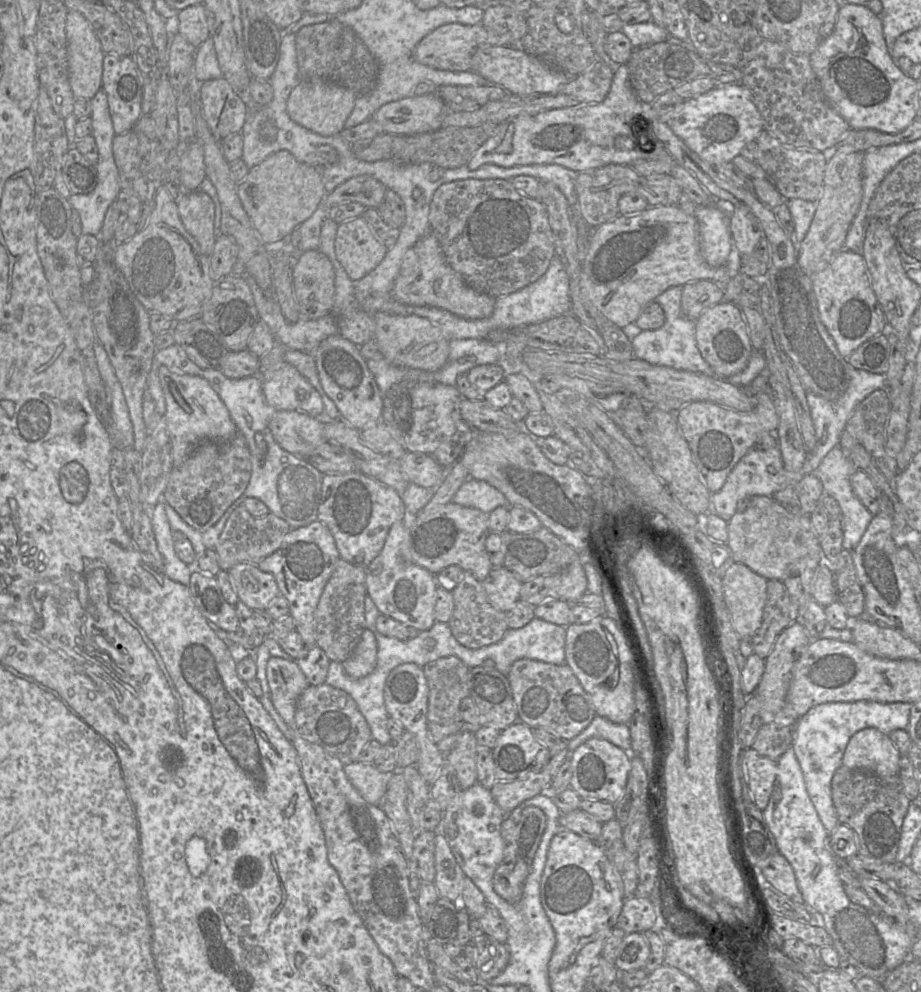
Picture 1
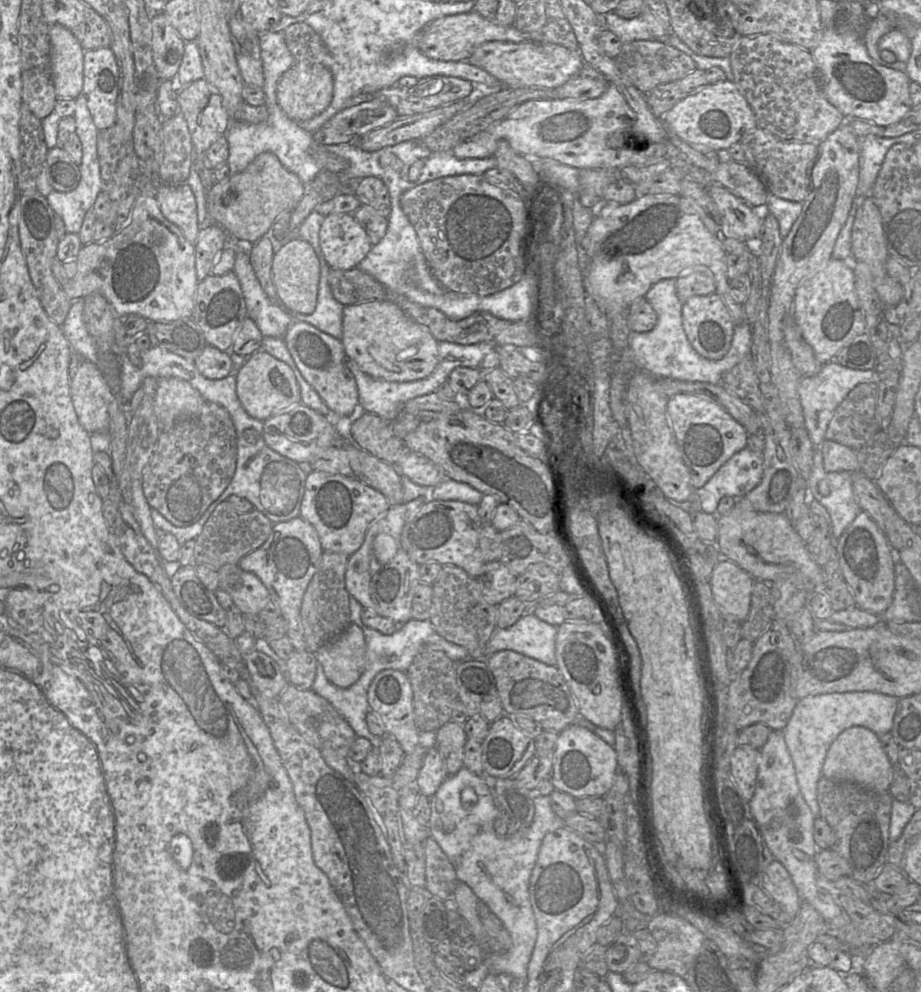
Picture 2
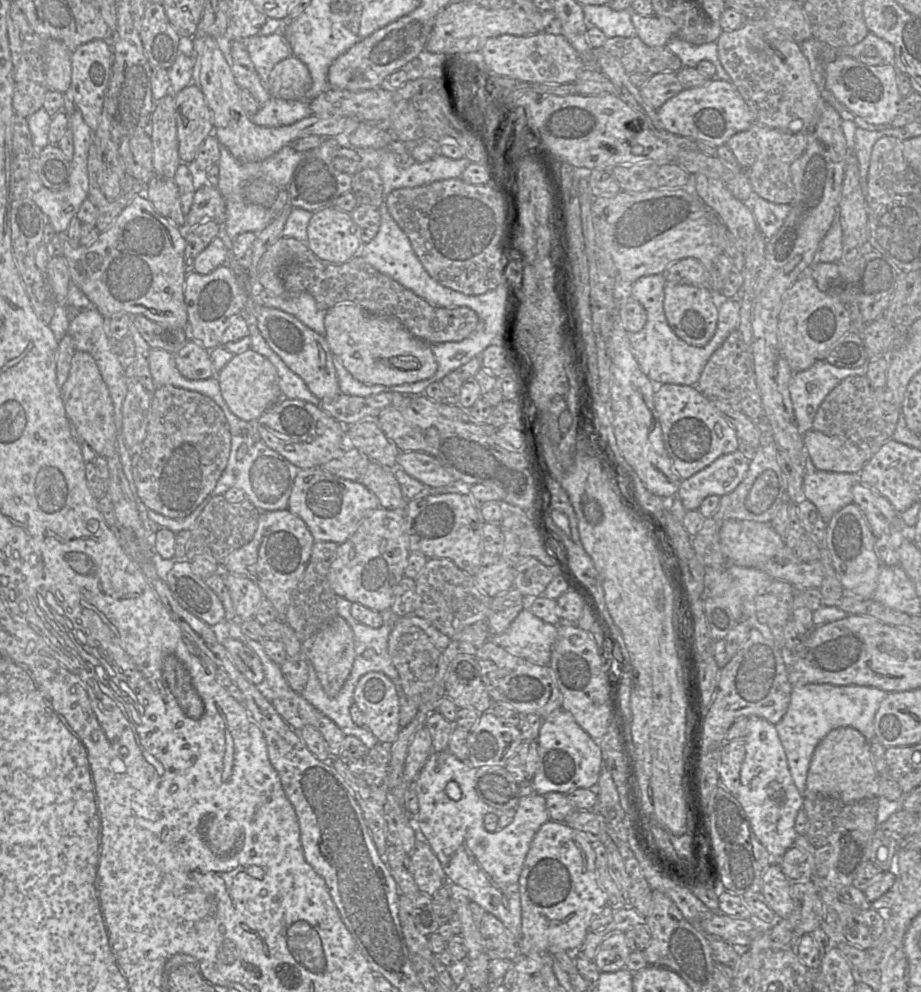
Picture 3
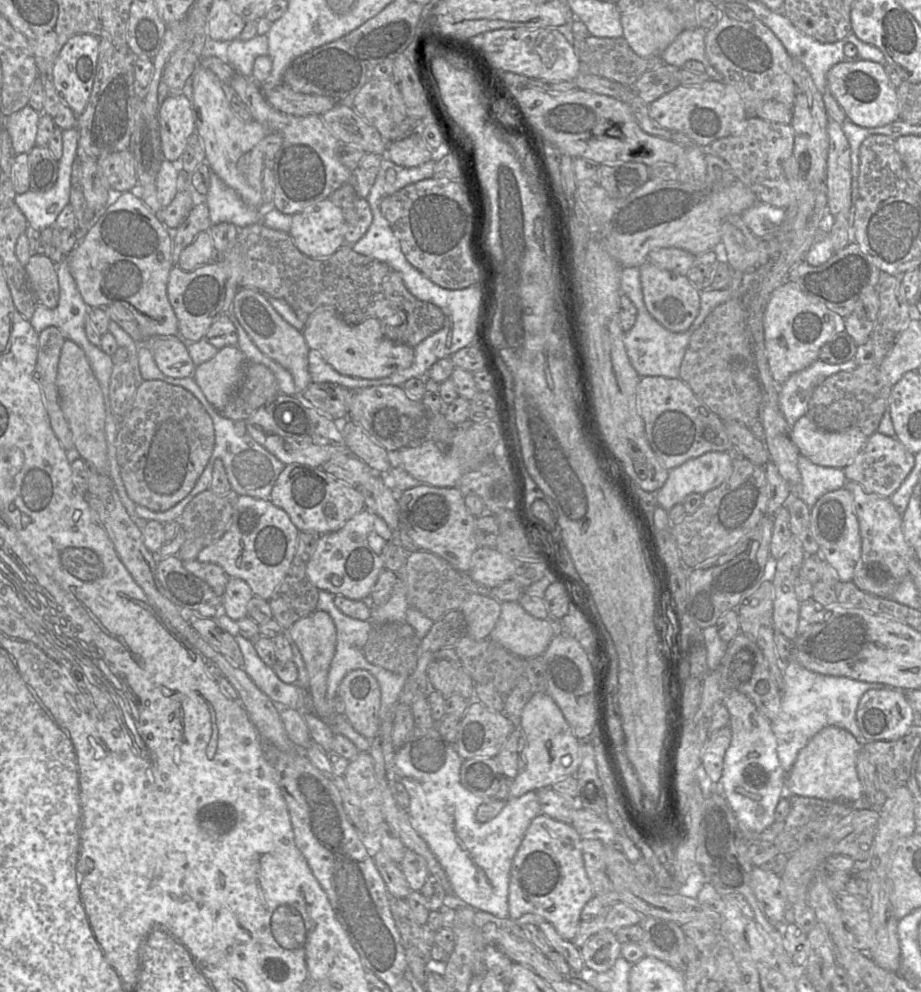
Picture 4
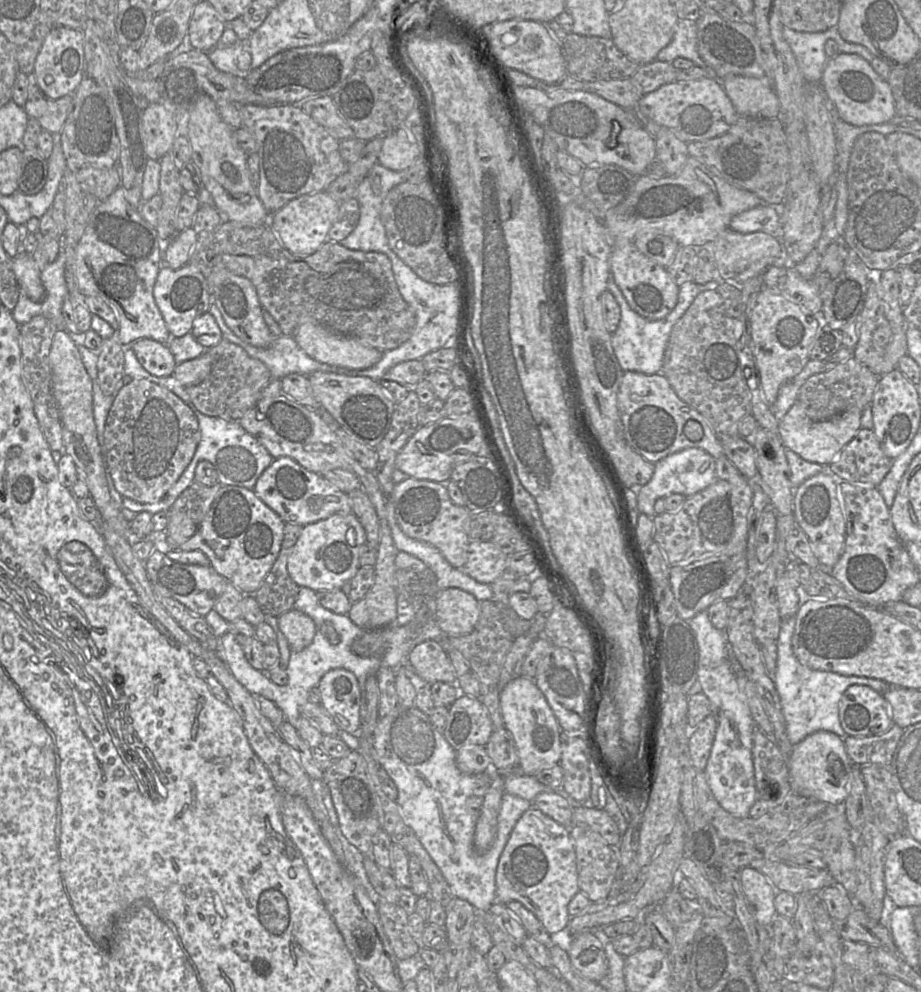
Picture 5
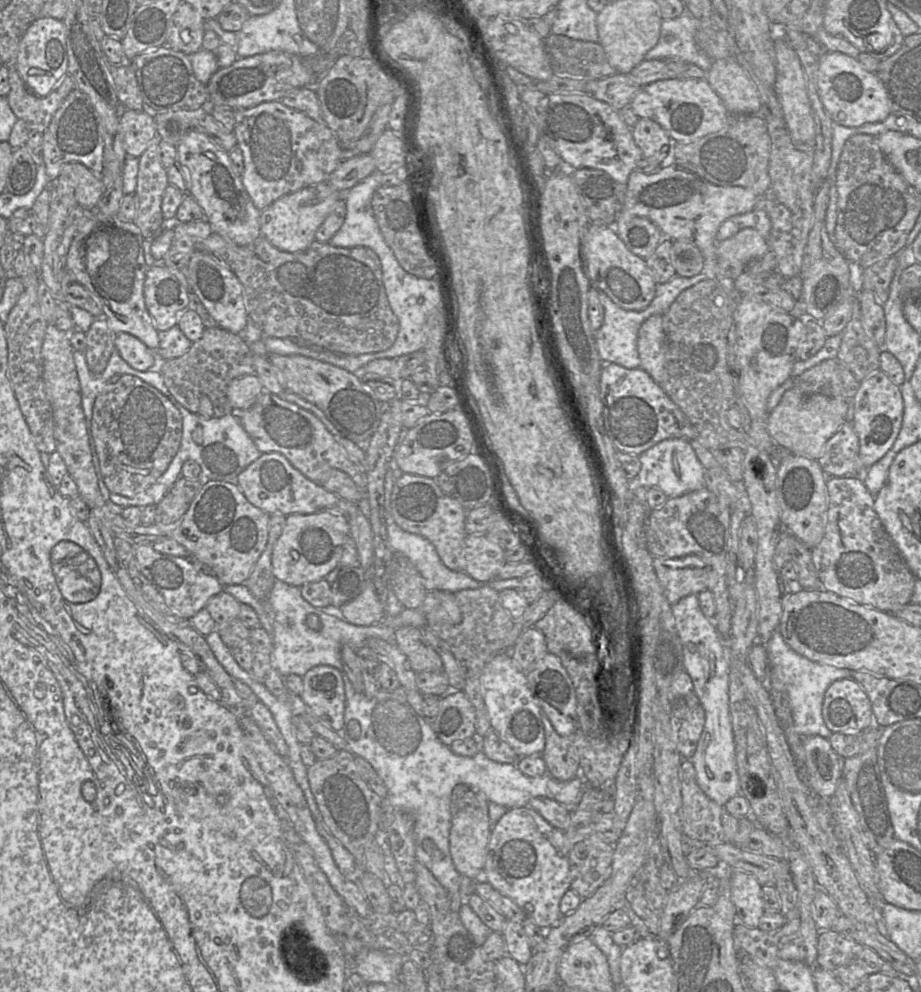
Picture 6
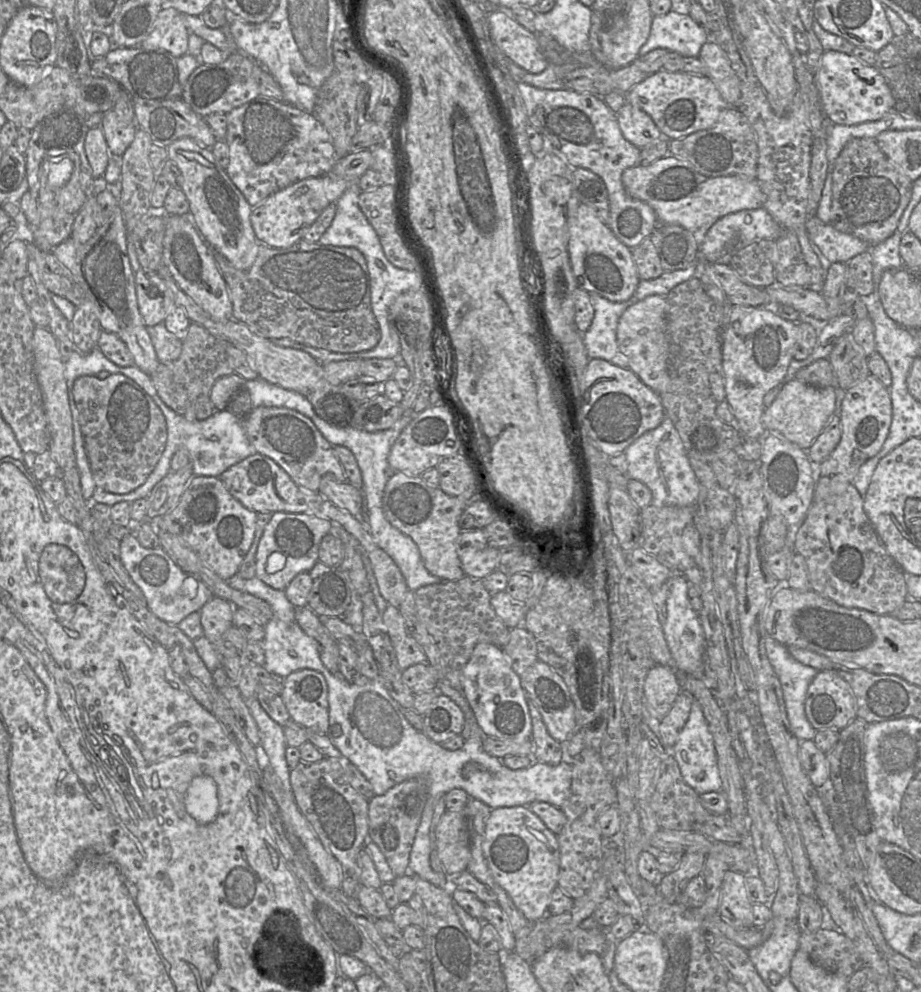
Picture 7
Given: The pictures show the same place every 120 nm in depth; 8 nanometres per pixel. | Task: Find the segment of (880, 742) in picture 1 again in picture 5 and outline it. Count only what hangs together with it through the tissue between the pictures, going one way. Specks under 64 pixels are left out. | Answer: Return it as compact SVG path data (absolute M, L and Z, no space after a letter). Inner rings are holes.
M824 730L814 732L794 745L789 756L792 791L831 804L843 804L851 790L853 765L856 764L847 754L843 737Z

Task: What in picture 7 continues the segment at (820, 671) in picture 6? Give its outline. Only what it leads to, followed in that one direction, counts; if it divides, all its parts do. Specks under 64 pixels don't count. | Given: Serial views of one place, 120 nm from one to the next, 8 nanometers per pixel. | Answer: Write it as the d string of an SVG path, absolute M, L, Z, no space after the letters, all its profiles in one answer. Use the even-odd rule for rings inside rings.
M770 636L765 637L767 658L782 687L782 693L791 730L801 740L813 740L817 731L805 714L805 695L818 670L797 661L787 646Z

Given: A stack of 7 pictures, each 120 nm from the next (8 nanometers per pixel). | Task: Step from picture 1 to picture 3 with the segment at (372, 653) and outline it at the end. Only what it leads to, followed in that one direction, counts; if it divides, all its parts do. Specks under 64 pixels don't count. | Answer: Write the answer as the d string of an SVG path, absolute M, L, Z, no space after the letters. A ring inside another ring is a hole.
M337 616L302 642L302 654L313 666L325 693L333 697L350 675L356 657L353 630L342 617Z

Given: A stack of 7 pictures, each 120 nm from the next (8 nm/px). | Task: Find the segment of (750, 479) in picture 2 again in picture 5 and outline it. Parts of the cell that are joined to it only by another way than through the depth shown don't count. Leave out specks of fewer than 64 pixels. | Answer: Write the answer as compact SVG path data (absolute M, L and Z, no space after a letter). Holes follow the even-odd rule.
M688 448L671 454L655 463L655 469L650 481L637 490L637 506L641 514L655 517L654 504L659 498L671 494L681 494L690 497L718 479L715 474L716 459L700 448Z

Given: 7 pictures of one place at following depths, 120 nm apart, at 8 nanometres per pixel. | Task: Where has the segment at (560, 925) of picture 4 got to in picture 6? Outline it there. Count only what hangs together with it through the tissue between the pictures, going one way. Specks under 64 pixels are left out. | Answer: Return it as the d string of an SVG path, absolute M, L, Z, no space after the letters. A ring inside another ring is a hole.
M528 805L508 811L493 825L483 869L483 879L503 896L523 909L529 920L539 928L551 928L563 917L559 903L570 889L569 854L564 831L555 828L547 819Z

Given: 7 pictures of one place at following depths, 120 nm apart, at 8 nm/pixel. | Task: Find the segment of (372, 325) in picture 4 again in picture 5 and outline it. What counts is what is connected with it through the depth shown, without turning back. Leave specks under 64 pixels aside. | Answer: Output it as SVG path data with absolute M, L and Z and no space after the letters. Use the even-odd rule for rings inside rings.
M314 323L302 324L294 335L297 344L313 359L331 366L363 370L377 364L383 352Z

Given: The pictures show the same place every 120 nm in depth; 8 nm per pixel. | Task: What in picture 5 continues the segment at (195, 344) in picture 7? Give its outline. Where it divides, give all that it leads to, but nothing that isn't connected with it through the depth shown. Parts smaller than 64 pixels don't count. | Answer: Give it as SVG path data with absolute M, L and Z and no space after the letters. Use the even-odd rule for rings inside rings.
M226 339L207 348L204 353L210 357L209 374L201 383L185 388L193 406L207 416L220 416L224 420L241 419L263 398L263 389L271 380L276 379L272 377L270 370L262 361L251 357L243 348Z

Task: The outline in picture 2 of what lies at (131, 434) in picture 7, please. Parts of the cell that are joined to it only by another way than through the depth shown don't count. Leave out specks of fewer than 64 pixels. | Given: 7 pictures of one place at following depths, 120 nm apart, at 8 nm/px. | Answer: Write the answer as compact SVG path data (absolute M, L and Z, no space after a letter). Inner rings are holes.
M208 401L198 417L182 419L169 428L161 428L153 455L142 472L144 496L151 509L160 512L171 523L192 525L230 484L236 471L237 456L237 434L231 415L224 407Z

